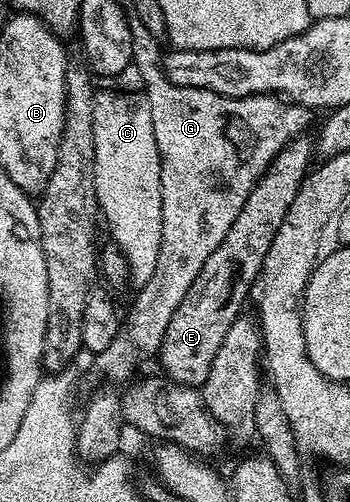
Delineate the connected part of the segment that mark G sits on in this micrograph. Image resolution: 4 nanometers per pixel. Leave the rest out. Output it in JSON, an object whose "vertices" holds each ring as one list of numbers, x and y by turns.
{"vertices":[[162,69,146,71,147,87,145,97,151,102,155,113,155,133,159,140,159,152,163,156,163,225,159,240,159,259,153,276,142,283,143,291,135,298,131,312,126,313,125,325,119,329,113,344,102,350,94,359,95,366,111,378,130,379,139,366,142,354,158,351,173,312,185,300,185,292,193,288,193,280,205,268,205,260,217,252,221,240,233,228,237,212,245,208,249,192,258,184,259,178,269,168,269,164,311,122,312,111,308,107,273,94,254,94,244,98,223,96,205,88,178,86,167,78]]}

